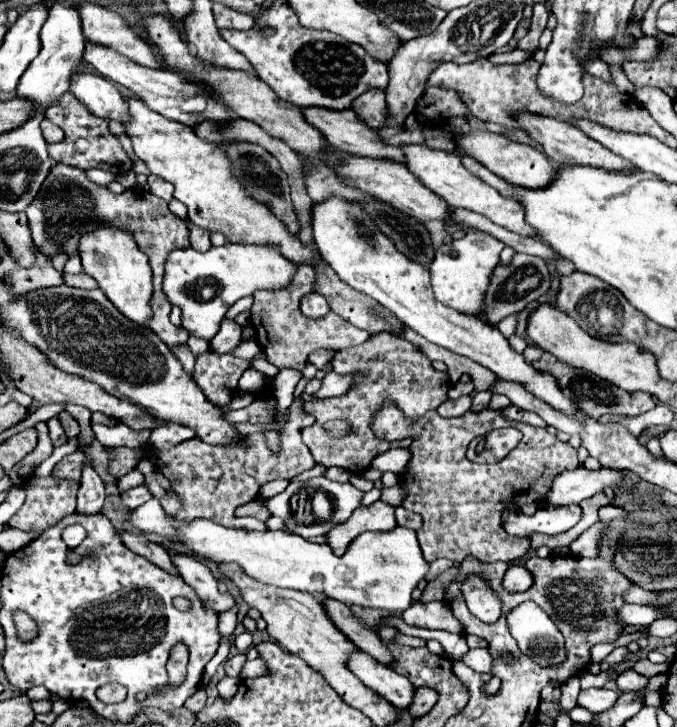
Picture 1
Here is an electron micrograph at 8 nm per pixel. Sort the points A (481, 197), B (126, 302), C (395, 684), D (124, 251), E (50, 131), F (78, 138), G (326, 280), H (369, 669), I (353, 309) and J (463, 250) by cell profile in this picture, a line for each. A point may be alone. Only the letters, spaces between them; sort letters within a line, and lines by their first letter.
A
B D
C H
E
F
G I
J

